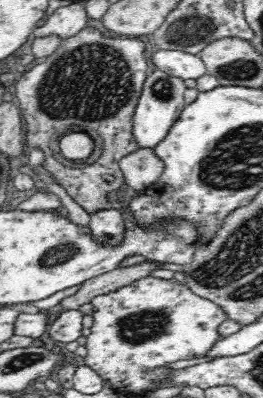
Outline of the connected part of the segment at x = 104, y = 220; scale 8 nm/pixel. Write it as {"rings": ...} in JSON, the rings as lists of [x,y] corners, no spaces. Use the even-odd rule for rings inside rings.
{"rings":[[[115,208],[102,209],[91,214],[88,226],[95,241],[111,247],[122,243],[122,237],[126,231],[122,212]]]}

